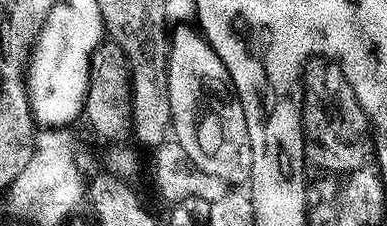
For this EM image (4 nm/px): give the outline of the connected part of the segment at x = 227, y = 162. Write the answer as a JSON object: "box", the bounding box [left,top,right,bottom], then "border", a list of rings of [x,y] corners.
{"box":[168,25,256,183],"border":[[[182,25],[175,33],[173,30],[170,43],[168,95],[172,133],[178,145],[184,147],[190,162],[200,171],[208,171],[208,175],[217,175],[227,183],[249,180],[256,149],[255,146],[250,146],[252,134],[244,117],[244,109],[238,94],[234,92],[234,83],[229,71],[197,28],[189,29],[188,26]]]}

